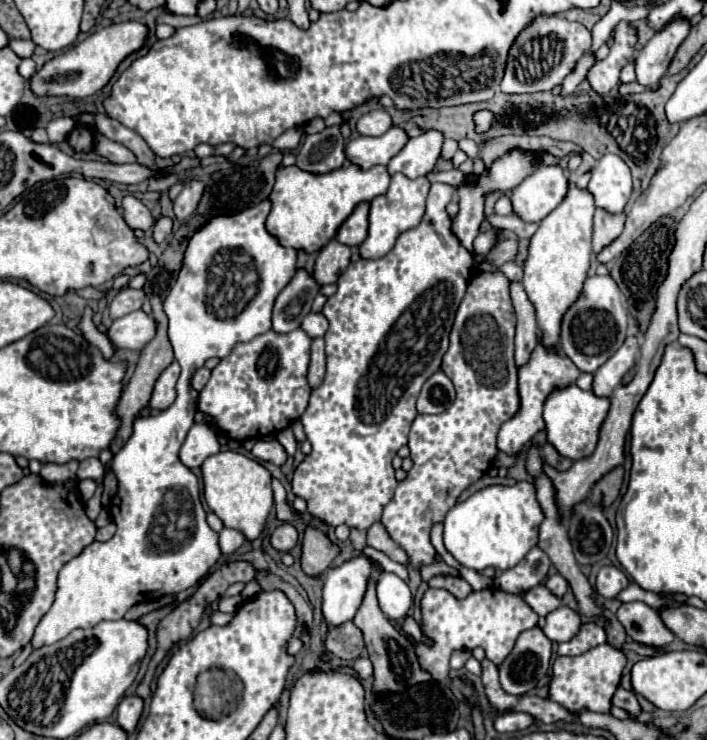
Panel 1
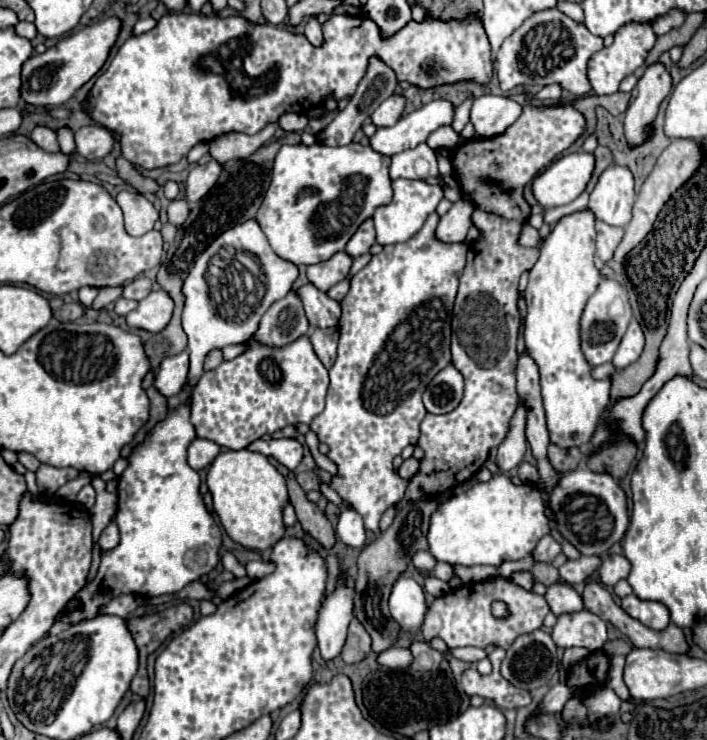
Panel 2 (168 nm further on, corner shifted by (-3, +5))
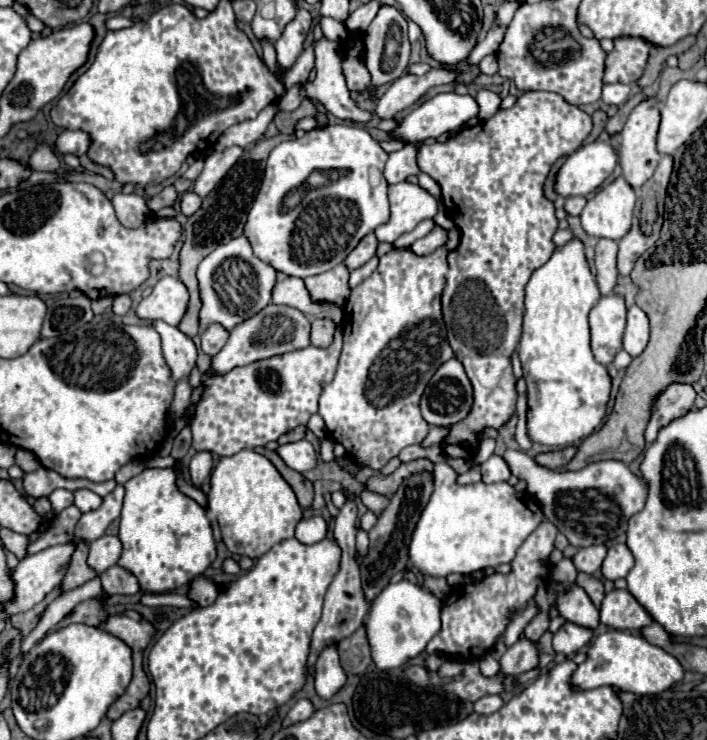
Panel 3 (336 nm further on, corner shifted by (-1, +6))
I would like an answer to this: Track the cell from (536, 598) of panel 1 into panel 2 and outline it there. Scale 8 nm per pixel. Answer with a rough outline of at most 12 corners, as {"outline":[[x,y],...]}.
{"outline":[[570,585],[548,587],[546,601],[556,617],[584,609]]}

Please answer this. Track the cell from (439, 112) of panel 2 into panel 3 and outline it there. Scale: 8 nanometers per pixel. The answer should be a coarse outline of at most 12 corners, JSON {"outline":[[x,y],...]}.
{"outline":[[436,94],[390,132],[424,142],[460,130],[478,114],[476,100]]}

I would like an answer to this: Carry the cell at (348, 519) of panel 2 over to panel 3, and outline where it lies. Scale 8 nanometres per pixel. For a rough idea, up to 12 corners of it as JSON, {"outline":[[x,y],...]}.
{"outline":[[362,528],[356,530],[358,562],[368,552],[368,534]]}

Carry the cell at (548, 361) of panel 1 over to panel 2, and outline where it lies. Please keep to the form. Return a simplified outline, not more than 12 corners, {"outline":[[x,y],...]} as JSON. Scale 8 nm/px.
{"outline":[[522,405],[506,441],[498,447],[496,465],[512,471],[526,451],[526,417]]}

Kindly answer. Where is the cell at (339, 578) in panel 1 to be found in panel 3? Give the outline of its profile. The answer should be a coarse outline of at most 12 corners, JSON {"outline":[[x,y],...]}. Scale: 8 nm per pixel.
{"outline":[[324,648],[314,668],[316,692],[330,698],[344,686],[336,648]]}

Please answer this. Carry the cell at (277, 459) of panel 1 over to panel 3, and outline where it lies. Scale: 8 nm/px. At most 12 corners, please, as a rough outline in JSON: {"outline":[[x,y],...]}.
{"outline":[[308,440],[278,446],[278,456],[296,472],[316,466]]}

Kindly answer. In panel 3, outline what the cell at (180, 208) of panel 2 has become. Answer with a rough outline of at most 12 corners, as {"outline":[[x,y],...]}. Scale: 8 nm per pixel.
{"outline":[[194,192],[180,198],[180,212],[192,216],[200,208],[200,198]]}

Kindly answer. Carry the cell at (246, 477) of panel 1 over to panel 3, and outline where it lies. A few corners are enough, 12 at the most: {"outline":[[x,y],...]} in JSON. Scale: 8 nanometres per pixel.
{"outline":[[254,450],[220,458],[208,510],[232,554],[294,536],[296,494]]}

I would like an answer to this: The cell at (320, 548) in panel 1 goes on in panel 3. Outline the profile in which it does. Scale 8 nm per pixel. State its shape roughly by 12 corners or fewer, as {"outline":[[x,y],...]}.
{"outline":[[254,448],[290,484],[302,510],[312,508],[312,482],[288,468],[276,452]]}

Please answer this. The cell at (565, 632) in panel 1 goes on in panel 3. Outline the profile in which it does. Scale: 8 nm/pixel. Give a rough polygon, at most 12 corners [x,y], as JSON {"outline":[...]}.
{"outline":[[566,622],[552,638],[560,654],[586,648],[594,632]]}

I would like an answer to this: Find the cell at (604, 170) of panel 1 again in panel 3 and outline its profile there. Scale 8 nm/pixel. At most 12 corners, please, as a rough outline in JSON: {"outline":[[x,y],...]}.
{"outline":[[618,176],[588,200],[582,226],[620,240],[630,230],[636,194]]}

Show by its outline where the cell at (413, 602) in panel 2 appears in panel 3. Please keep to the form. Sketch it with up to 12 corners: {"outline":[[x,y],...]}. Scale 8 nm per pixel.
{"outline":[[408,580],[366,616],[374,664],[392,670],[440,630],[442,602]]}

